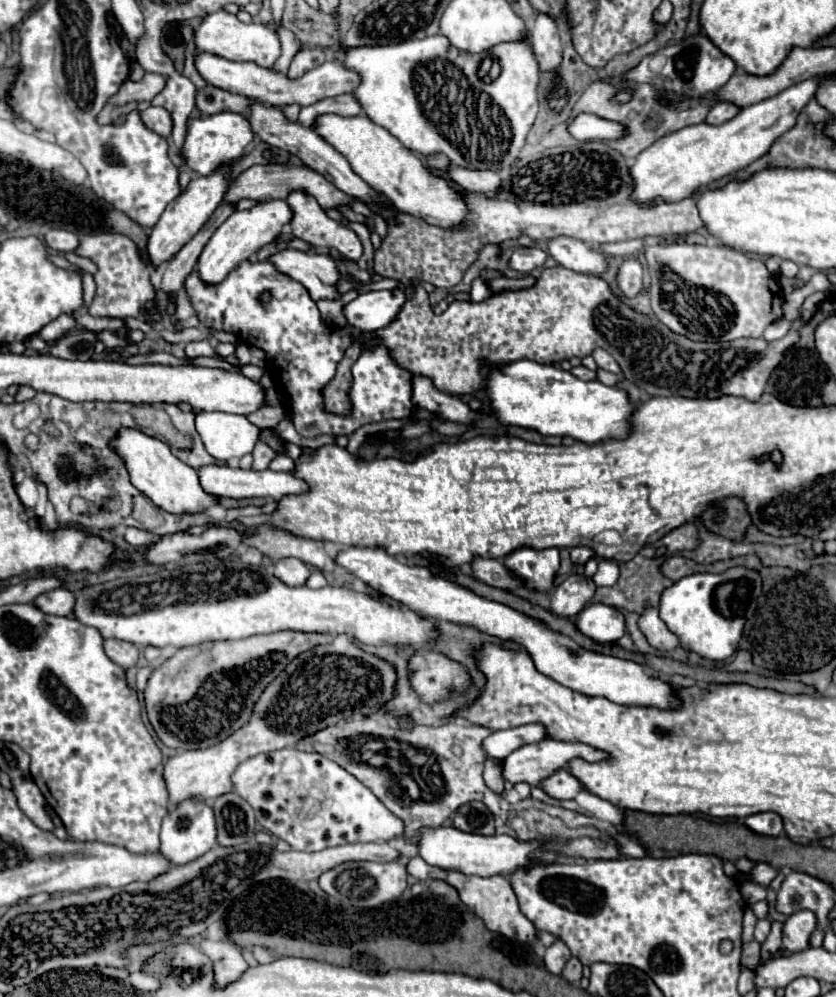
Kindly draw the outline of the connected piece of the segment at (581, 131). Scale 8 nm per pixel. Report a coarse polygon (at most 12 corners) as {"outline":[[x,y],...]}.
{"outline":[[578,113],[568,133],[578,141],[612,141],[628,131],[618,121]]}

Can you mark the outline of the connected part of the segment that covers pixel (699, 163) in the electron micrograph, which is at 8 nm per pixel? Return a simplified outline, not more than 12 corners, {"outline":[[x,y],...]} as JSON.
{"outline":[[818,77],[722,125],[658,139],[630,165],[630,199],[676,203],[762,155]]}

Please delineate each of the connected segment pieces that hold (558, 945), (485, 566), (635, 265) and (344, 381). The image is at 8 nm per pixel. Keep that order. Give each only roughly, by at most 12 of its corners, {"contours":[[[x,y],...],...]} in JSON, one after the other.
{"contours":[[[562,941],[546,949],[544,965],[560,975],[570,955]],[[474,559],[480,581],[506,591],[522,587],[498,559]],[[636,259],[622,261],[616,275],[628,299],[642,291],[644,267]],[[354,343],[324,391],[328,411],[350,415],[350,367],[360,357]]]}

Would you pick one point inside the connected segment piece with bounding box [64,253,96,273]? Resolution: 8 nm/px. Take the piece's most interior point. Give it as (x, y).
(85, 265)

